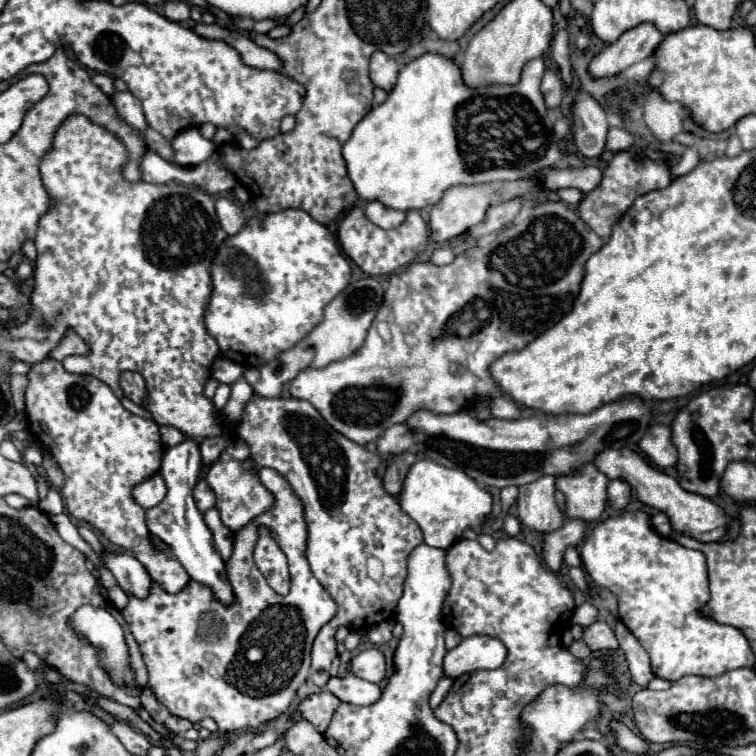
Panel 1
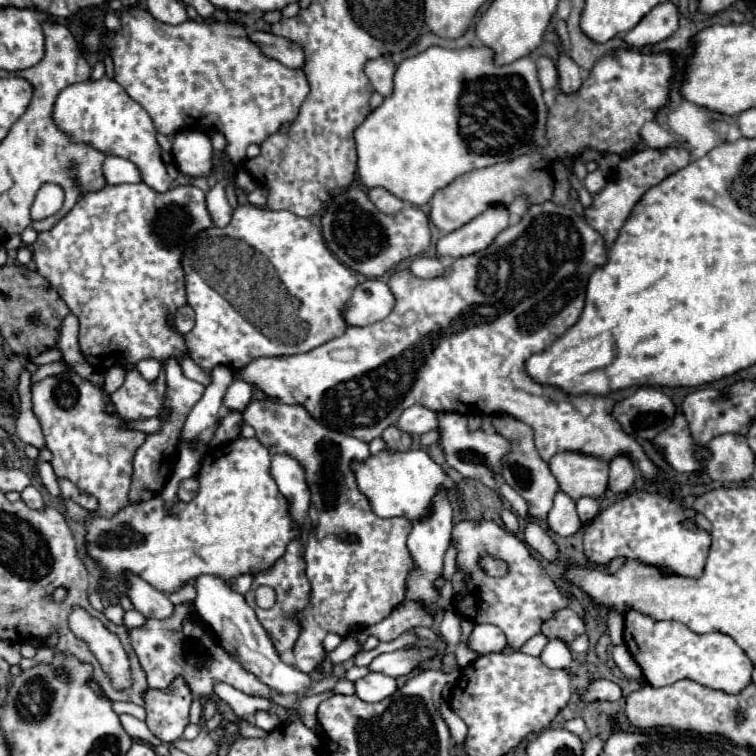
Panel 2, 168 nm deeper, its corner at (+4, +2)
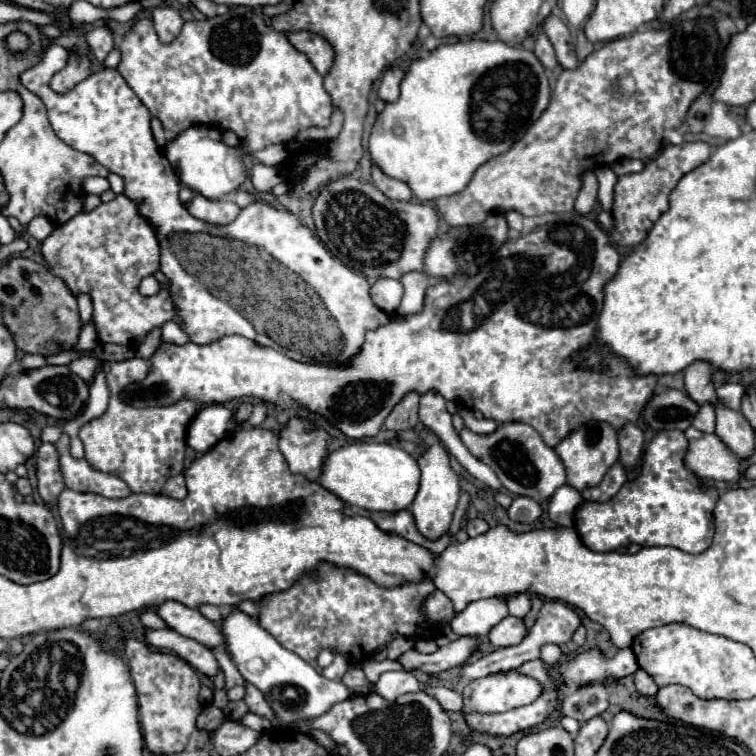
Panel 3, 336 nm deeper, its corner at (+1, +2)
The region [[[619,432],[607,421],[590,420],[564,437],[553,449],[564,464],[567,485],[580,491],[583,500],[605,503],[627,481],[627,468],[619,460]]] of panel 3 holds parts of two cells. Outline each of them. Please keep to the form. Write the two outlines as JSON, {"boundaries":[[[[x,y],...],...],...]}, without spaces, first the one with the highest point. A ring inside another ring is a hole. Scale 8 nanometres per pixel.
{"boundaries":[[[[590,420],[570,432],[556,447],[553,447],[564,464],[567,485],[580,492],[599,485],[608,469],[619,460],[618,435],[618,430],[607,421]]],[[[616,460],[616,463],[613,463],[605,473],[599,485],[581,492],[583,500],[597,501],[597,503],[609,501],[623,487],[627,481],[626,477],[627,468],[624,468],[624,464],[620,460]]]]}

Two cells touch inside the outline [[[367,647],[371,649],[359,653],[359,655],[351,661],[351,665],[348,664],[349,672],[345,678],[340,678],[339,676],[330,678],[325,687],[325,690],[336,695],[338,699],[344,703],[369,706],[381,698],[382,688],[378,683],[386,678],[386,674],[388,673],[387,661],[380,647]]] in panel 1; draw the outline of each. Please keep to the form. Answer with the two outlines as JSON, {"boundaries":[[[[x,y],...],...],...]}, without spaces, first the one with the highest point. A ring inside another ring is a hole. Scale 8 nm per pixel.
{"boundaries":[[[[367,646],[367,651],[359,653],[351,665],[348,664],[349,672],[360,679],[379,683],[385,680],[387,671],[387,661],[380,647]]],[[[350,672],[345,678],[330,678],[325,690],[336,695],[344,703],[360,706],[373,705],[382,695],[382,688],[378,683],[360,679]]]]}

